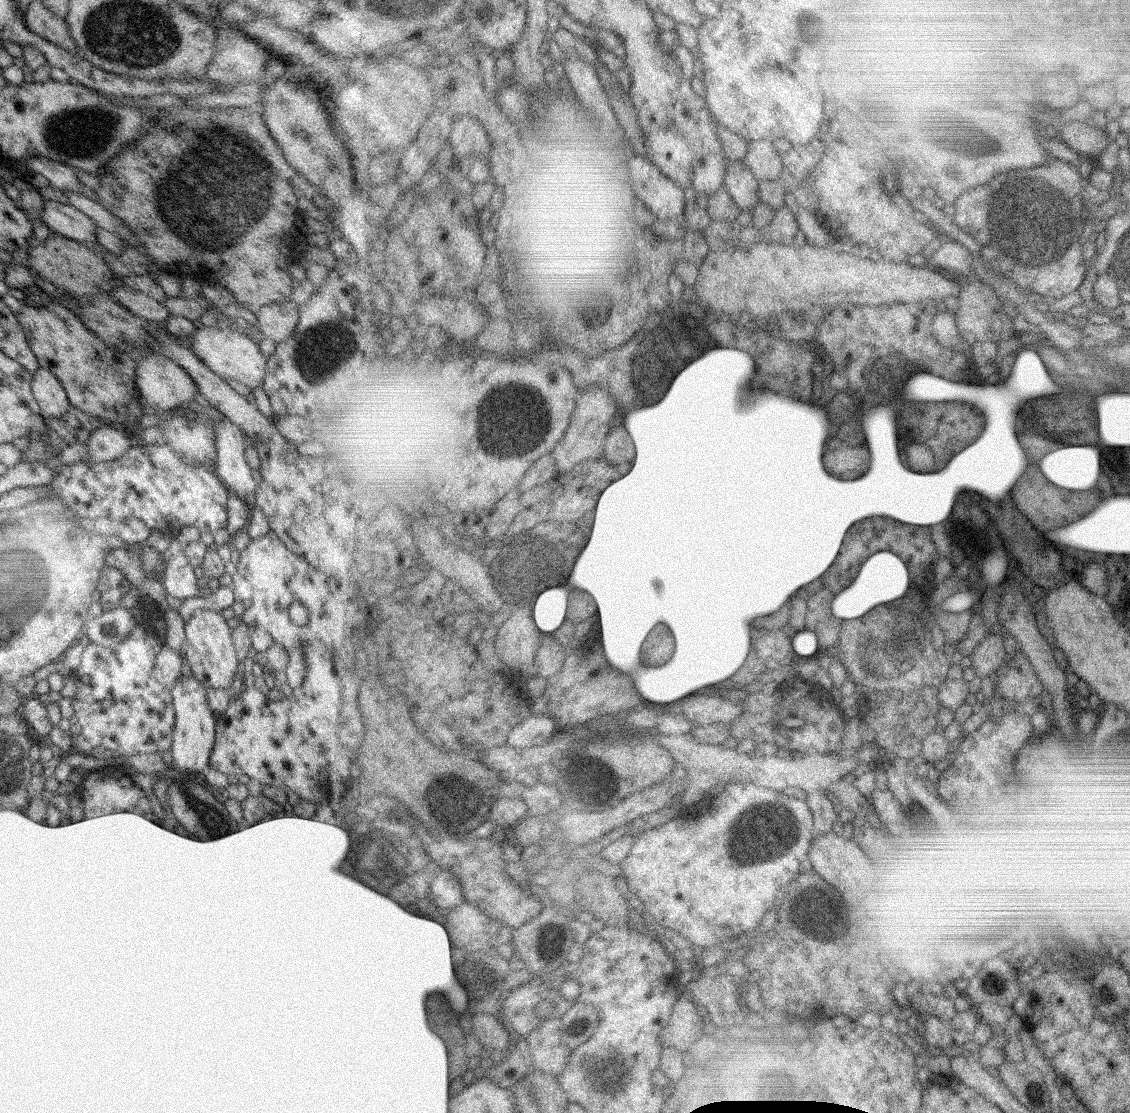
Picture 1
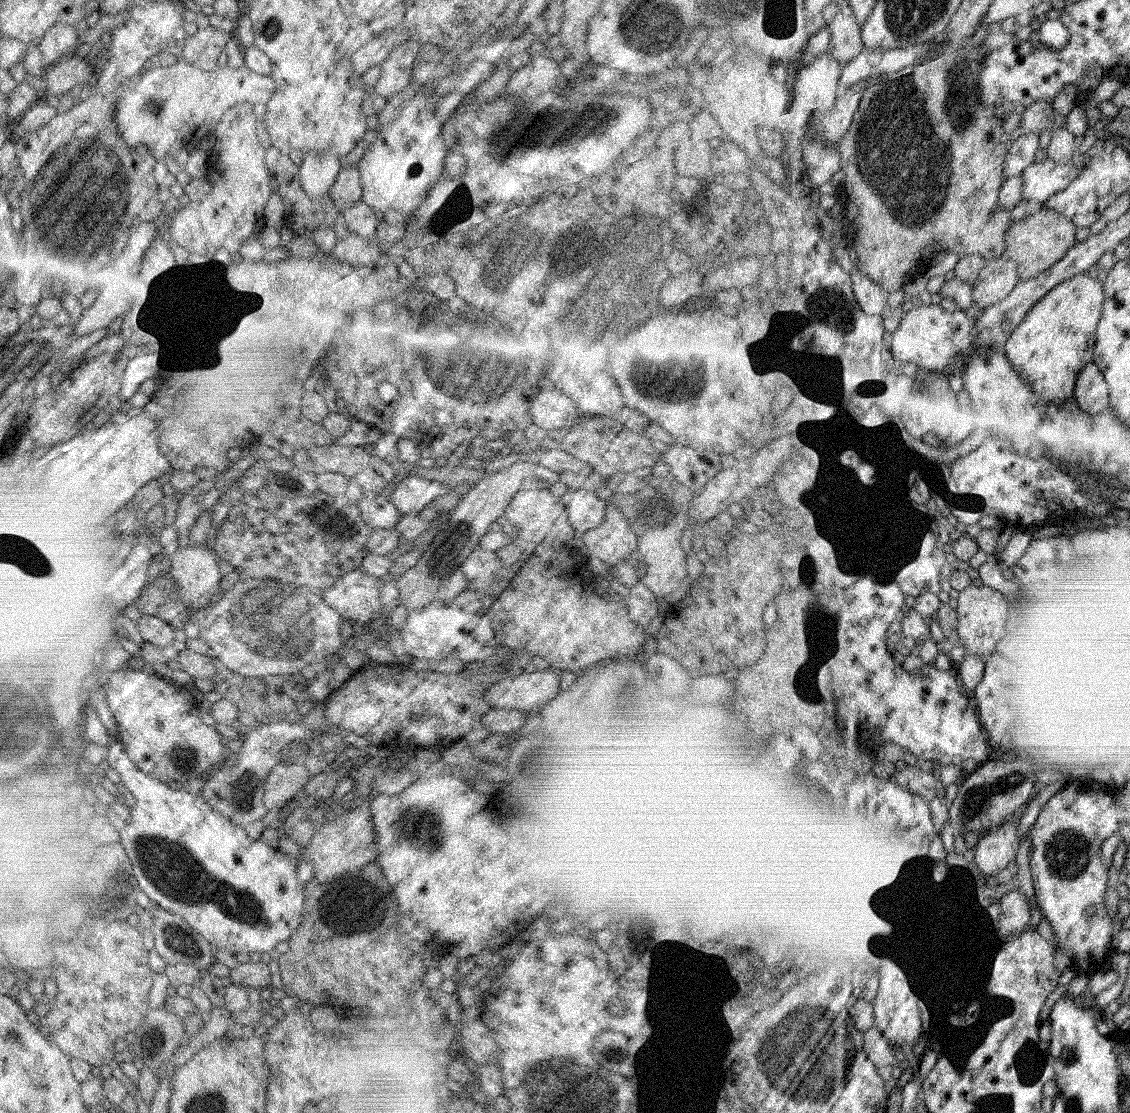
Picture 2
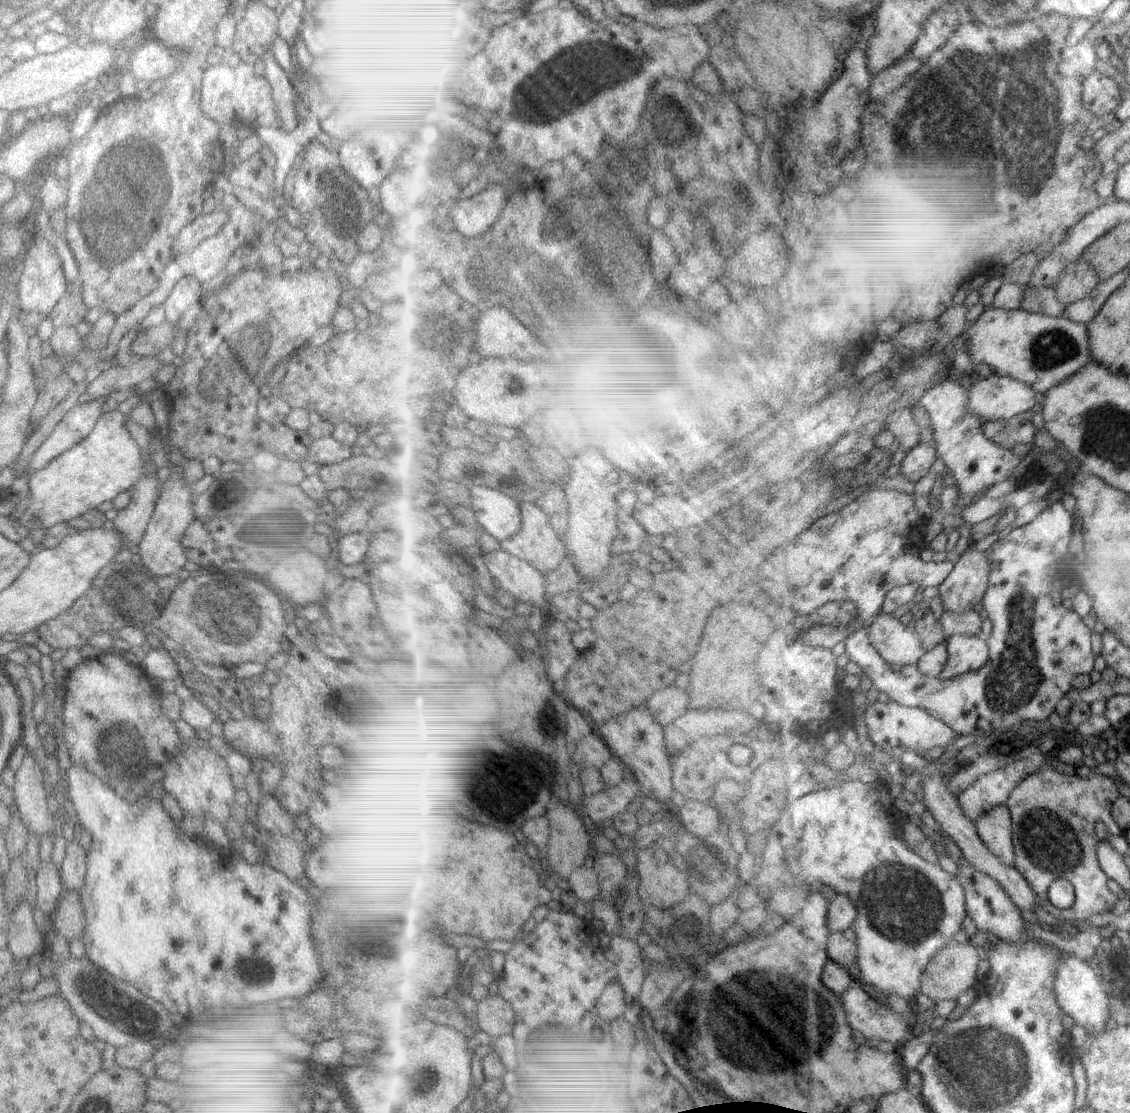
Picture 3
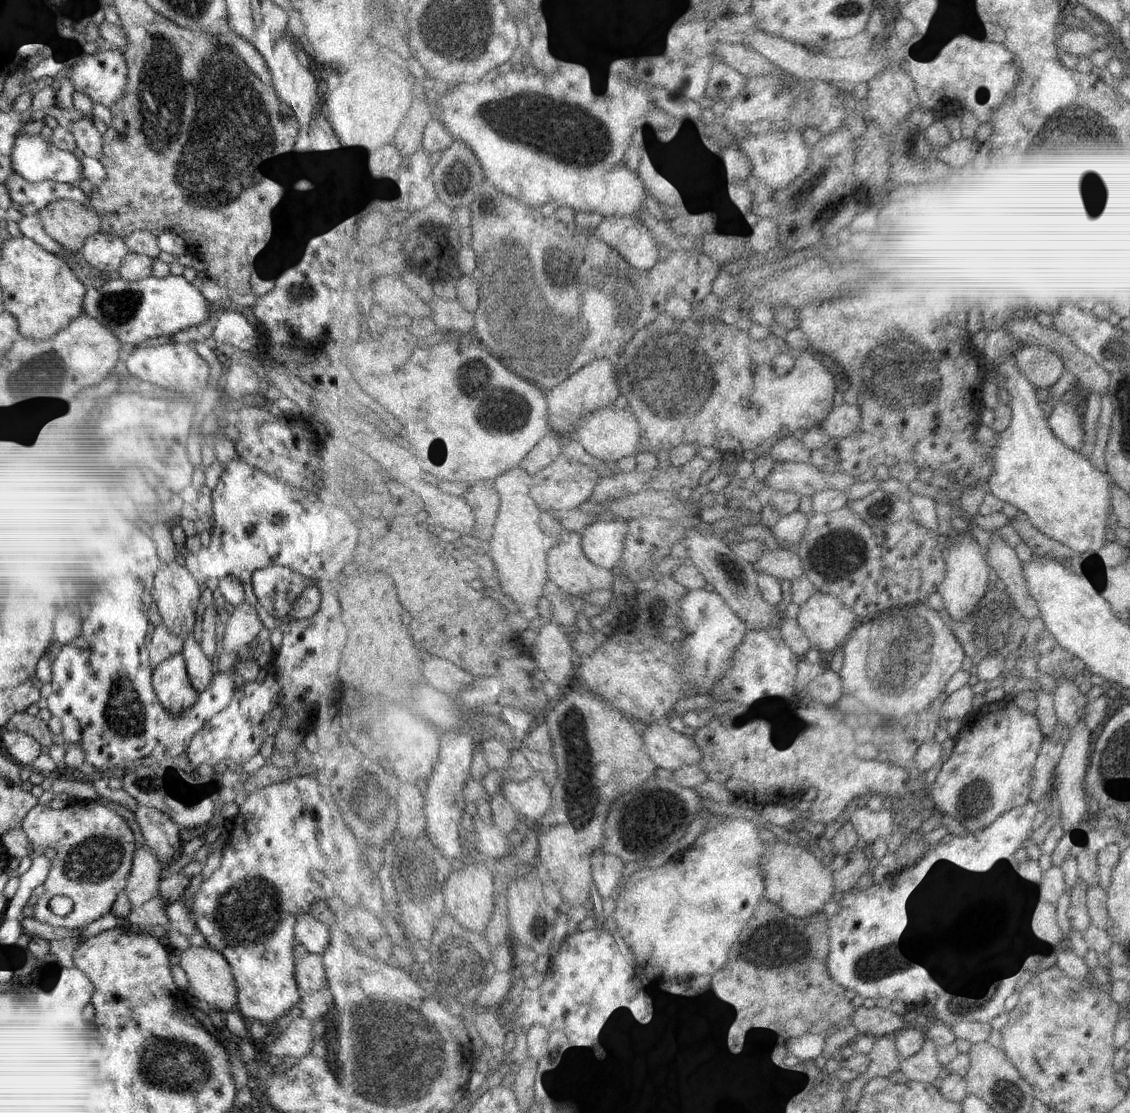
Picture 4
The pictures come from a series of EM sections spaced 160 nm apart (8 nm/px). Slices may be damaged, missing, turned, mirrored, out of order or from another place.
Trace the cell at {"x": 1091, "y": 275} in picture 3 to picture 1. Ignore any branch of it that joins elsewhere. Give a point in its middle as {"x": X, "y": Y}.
{"x": 148, "y": 309}

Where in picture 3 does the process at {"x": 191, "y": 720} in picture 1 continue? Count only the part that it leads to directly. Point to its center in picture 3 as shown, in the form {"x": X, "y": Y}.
{"x": 968, "y": 654}

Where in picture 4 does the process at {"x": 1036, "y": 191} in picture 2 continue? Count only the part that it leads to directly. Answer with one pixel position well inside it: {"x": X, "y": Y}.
{"x": 32, "y": 159}

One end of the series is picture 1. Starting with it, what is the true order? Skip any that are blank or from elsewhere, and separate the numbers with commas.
1, 2, 4, 3

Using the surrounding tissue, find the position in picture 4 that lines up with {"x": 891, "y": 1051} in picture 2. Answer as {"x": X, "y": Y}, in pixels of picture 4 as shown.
{"x": 279, "y": 1046}

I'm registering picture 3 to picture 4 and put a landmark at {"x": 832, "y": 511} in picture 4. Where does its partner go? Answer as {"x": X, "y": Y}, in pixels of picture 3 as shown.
{"x": 281, "y": 488}

